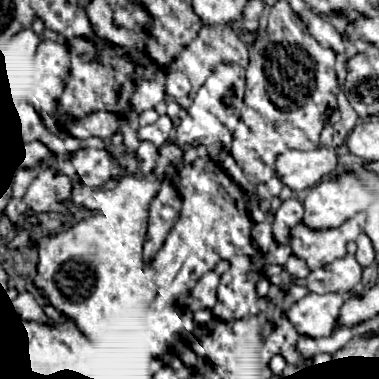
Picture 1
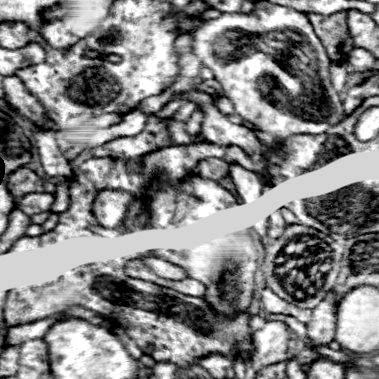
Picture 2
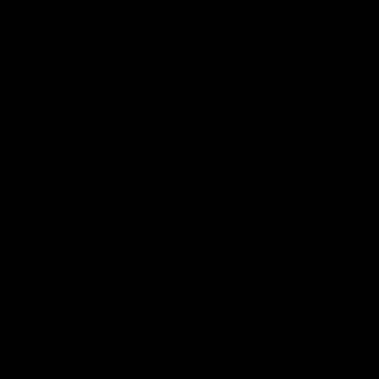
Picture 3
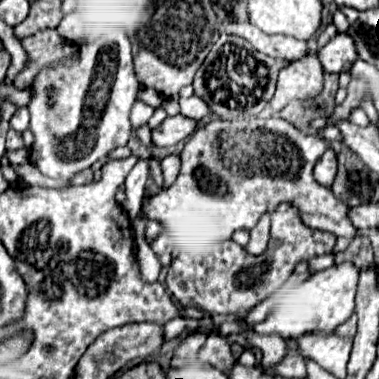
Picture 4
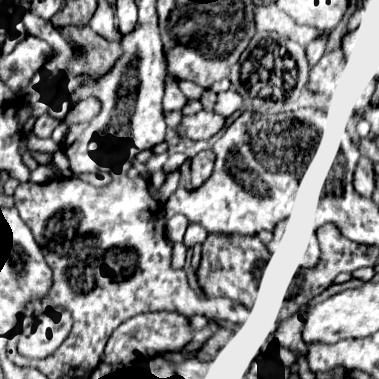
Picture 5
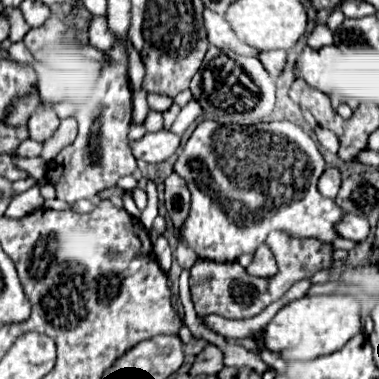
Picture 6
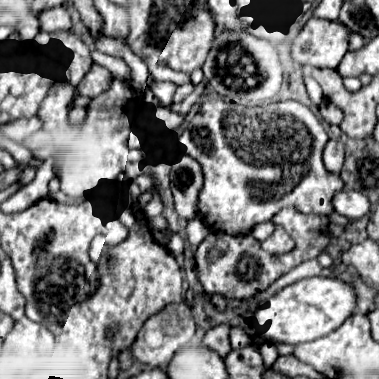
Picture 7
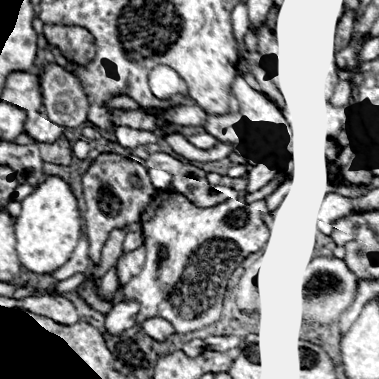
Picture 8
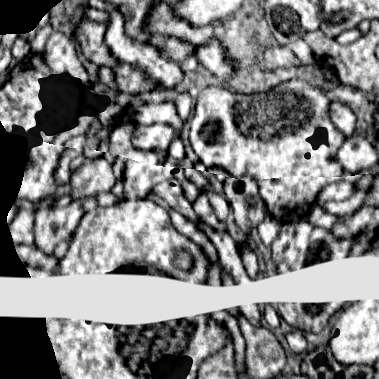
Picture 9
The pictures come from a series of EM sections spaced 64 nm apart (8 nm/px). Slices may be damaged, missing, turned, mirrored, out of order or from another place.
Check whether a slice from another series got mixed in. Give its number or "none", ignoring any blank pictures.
1

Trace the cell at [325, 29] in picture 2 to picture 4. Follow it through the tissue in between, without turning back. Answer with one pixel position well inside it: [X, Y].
[45, 47]

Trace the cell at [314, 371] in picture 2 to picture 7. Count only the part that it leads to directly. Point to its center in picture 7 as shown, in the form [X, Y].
[325, 43]

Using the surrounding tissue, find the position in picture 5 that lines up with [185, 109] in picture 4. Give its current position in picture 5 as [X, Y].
[224, 104]

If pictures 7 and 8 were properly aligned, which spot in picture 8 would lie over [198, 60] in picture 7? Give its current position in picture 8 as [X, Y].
[348, 257]

